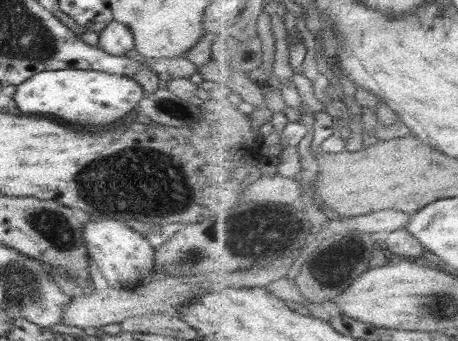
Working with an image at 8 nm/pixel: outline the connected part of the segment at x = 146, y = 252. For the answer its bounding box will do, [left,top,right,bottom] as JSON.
[82,218,155,289]

